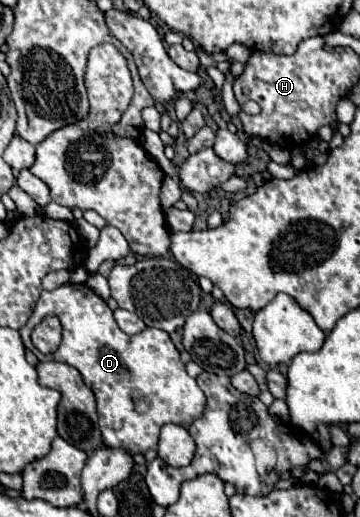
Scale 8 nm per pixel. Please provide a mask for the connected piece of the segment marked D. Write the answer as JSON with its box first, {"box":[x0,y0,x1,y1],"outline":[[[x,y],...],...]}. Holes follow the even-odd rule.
{"box":[19,283,205,453],"outline":[[[65,283],[53,291],[43,291],[31,319],[19,333],[23,345],[33,351],[39,361],[61,361],[81,373],[85,385],[95,393],[99,429],[107,447],[125,447],[131,453],[145,453],[157,447],[161,425],[175,423],[187,427],[187,423],[201,417],[205,409],[205,395],[197,381],[187,375],[169,333],[155,327],[147,327],[135,337],[123,333],[109,305],[85,283]],[[49,315],[61,321],[63,339],[55,353],[43,355],[33,347],[31,331]],[[135,393],[147,403],[147,411],[137,411]]]}

